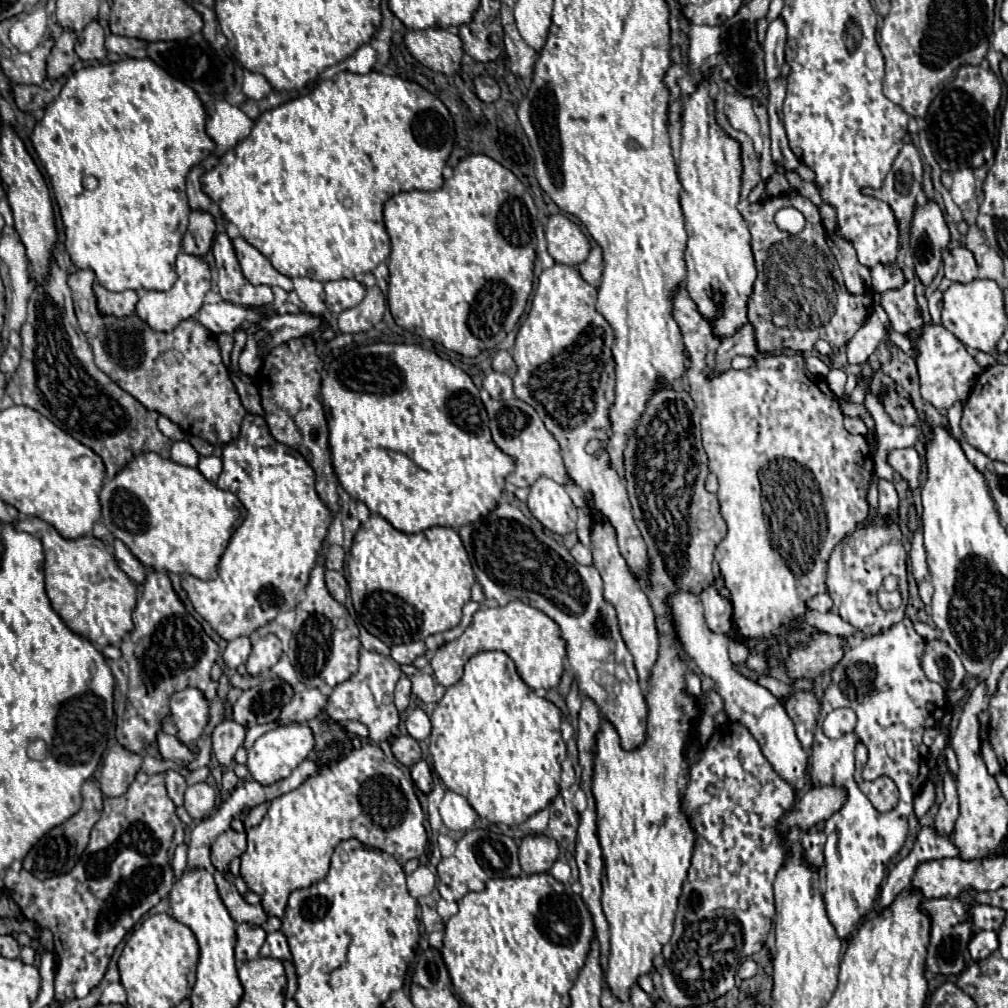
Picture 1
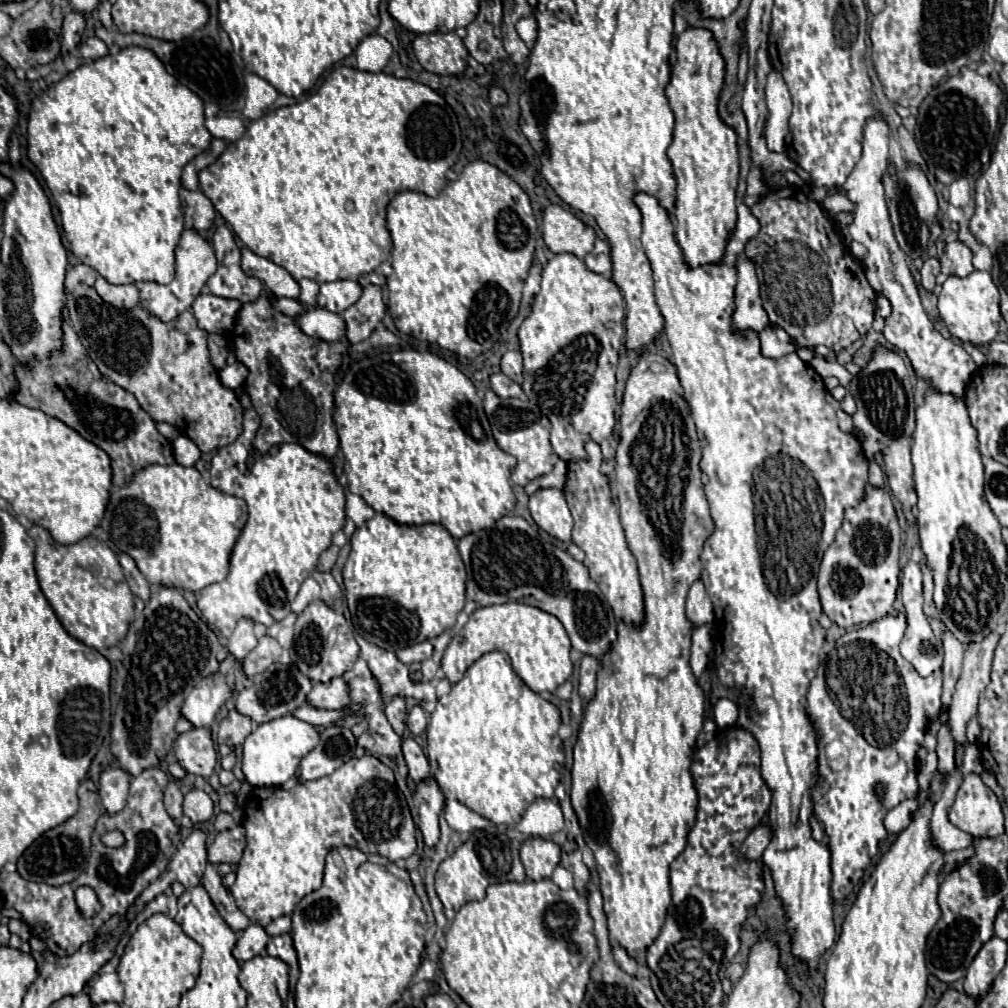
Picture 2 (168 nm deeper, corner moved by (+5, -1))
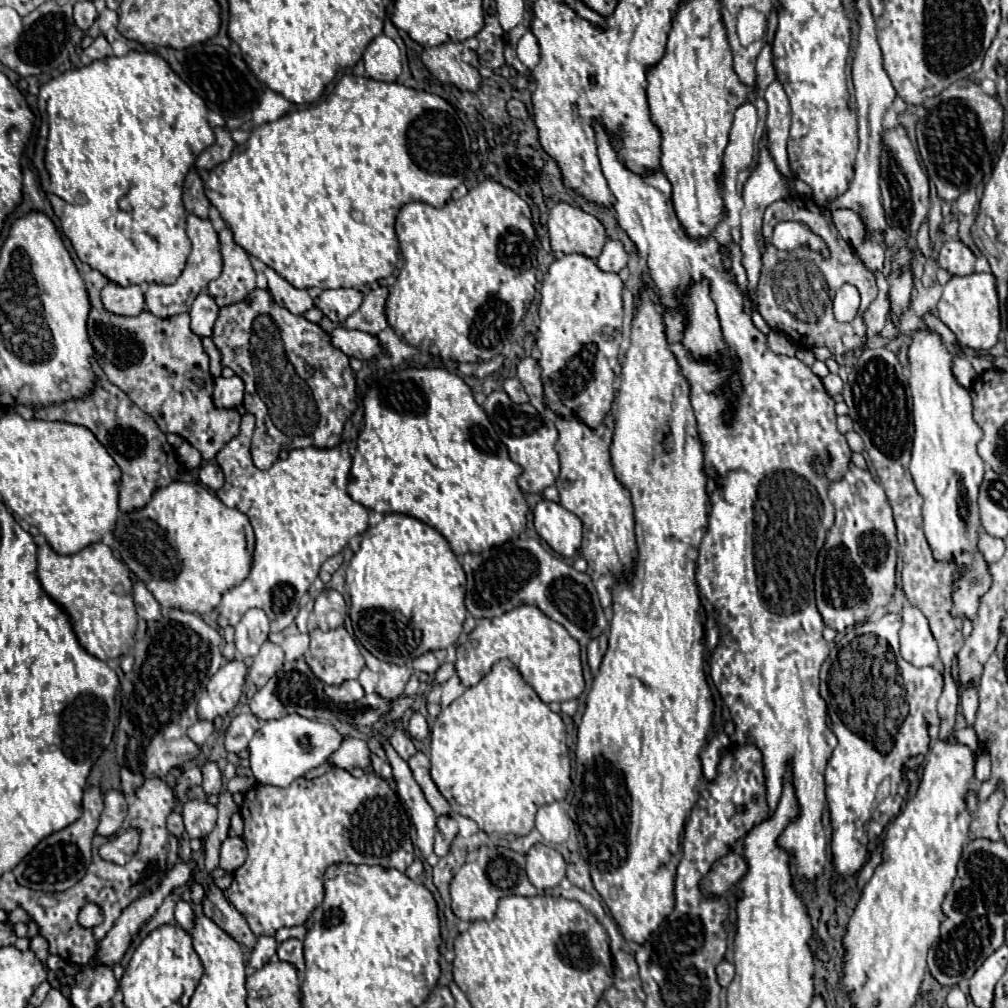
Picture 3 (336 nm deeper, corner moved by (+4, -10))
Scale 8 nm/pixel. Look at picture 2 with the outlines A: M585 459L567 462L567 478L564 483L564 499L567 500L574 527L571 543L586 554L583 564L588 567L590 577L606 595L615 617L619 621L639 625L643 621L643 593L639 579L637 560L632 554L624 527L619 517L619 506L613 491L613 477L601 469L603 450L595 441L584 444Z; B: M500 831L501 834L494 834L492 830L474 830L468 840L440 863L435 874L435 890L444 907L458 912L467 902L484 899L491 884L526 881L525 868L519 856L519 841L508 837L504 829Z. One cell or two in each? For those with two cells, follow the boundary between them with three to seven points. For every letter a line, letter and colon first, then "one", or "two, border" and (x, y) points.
A: one
B: one

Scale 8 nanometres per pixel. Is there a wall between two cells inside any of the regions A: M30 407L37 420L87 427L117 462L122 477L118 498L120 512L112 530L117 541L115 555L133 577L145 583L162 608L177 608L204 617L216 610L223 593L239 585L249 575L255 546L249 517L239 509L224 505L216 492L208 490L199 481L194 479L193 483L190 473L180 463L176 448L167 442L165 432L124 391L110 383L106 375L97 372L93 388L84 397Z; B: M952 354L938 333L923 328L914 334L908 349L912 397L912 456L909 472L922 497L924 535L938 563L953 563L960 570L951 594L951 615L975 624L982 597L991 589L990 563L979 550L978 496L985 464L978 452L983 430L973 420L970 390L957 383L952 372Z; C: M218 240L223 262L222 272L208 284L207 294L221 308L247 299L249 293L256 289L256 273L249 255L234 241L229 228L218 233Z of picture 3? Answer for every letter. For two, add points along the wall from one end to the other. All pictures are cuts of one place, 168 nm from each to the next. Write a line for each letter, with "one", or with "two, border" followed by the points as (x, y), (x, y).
A: two, border (189, 478), (187, 481), (173, 480), (165, 486), (159, 486), (143, 506), (120, 512)
B: one
C: one

